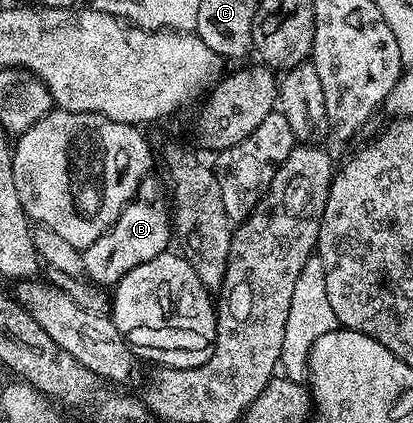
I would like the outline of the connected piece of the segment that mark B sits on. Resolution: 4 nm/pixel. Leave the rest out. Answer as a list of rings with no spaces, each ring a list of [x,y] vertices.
[[[149,175],[140,182],[135,197],[120,212],[116,222],[81,252],[83,274],[95,284],[101,287],[115,286],[126,275],[126,271],[132,271],[138,263],[146,263],[169,252],[170,242],[174,237],[174,225],[170,220],[170,205],[166,200],[165,190],[164,193],[160,190],[154,177]]]

